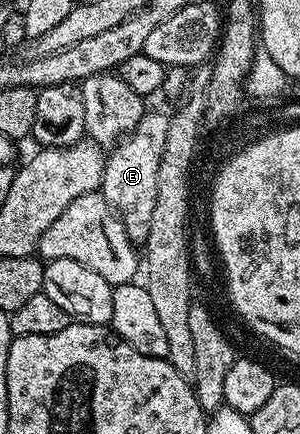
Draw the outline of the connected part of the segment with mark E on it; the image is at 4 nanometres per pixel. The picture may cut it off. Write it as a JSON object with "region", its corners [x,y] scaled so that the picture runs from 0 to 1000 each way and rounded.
{"region":[[[500,256],[470,274],[453,304],[400,325],[360,353],[350,371],[350,401],[337,412],[330,440],[350,454],[350,463],[390,486],[390,495],[417,514],[423,539],[450,558],[480,558],[497,546],[503,498],[517,493],[523,472],[523,422],[563,283],[560,265]]]}

